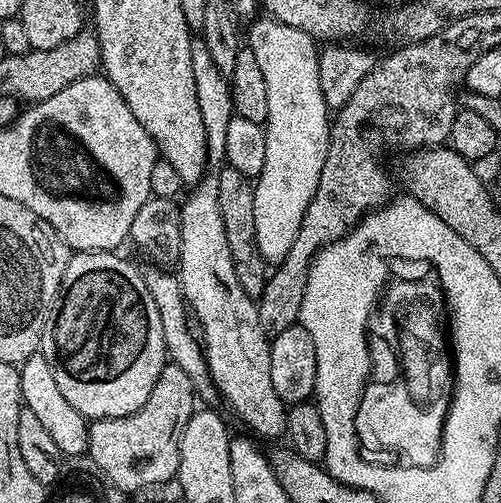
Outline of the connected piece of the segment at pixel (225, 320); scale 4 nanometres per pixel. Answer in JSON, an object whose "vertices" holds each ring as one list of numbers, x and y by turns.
{"vertices":[[196,39,192,42,192,50,190,51,190,68,194,71,194,95,198,98,198,112,202,114,202,127,206,127,206,151,208,152,208,168,209,171,204,174,204,178,194,187,187,190,186,196,183,198,180,205,180,230,182,231,182,239,180,240,180,259,178,262,178,276,180,286,184,292,184,299,188,302,188,307,191,316,194,318,195,328,198,330,198,340,204,346,204,358,208,364,208,373,212,377,212,384,215,385,217,394,225,401,236,408,236,413,240,416,240,421,251,431,257,438,260,437,280,437,283,438,286,434,286,419,288,418,288,410,286,402,278,395,278,391,274,391,274,382,270,380,270,347,272,342,270,334,264,329,262,321,259,319,259,307,257,302,250,296,246,295,246,291,242,291,242,283,238,283,238,275,234,271,234,259,230,259,230,243,226,243,226,223,222,223,222,207,218,207,218,179,220,178,219,170,225,164,226,157,226,135,228,134,229,124,235,114,234,99,232,98,232,87,229,78,222,71,218,71,218,66,214,64,214,59,210,56,210,51,206,51,203,40]]}

